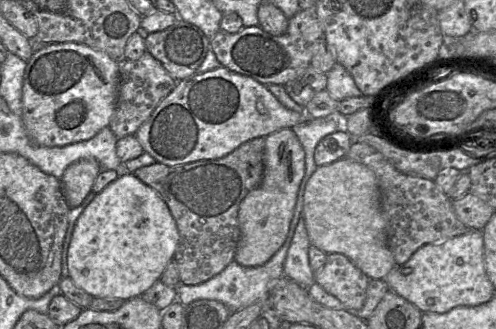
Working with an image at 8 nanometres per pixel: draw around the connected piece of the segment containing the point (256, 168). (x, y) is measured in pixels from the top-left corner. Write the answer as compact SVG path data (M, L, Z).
M256 137L244 142L235 150L219 159L208 159L180 164L165 165L152 163L135 170L135 174L143 183L158 192L165 201L179 232L179 243L174 260L180 275L180 284L199 285L223 271L232 261L240 241L238 211L241 201L262 181L264 170L265 137Z

